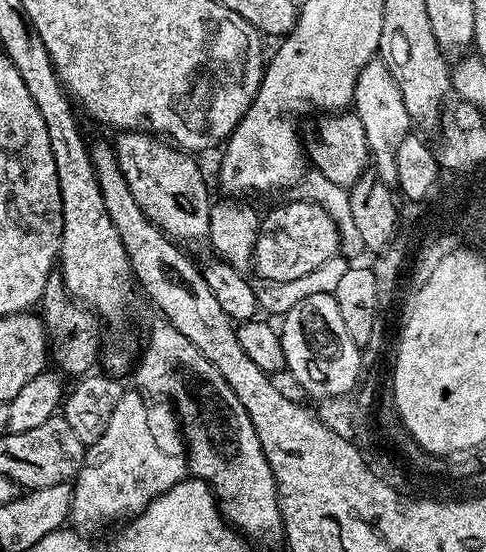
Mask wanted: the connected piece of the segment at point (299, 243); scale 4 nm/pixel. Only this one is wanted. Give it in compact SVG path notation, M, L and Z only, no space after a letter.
M293 198L290 204L281 204L274 212L264 213L253 246L251 268L264 282L287 283L319 268L339 251L339 232L329 213L309 200Z

